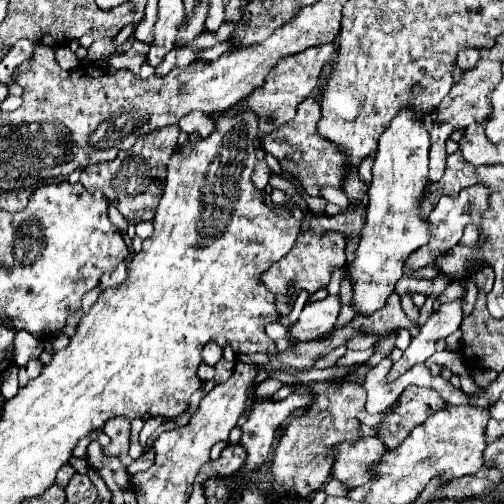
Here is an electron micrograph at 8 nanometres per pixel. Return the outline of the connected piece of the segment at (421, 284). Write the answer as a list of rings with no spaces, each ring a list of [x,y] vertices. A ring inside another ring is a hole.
[[[402,277],[400,284],[398,283],[396,289],[394,289],[400,296],[404,295],[407,291],[411,294],[422,293],[425,296],[430,296],[433,293],[433,285],[435,279],[419,280],[408,277]]]

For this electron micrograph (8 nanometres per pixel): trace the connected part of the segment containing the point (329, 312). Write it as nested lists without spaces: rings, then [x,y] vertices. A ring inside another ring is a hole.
[[[339,294],[327,296],[321,302],[309,302],[303,308],[299,320],[291,328],[285,328],[279,322],[267,324],[267,336],[271,336],[271,340],[279,338],[295,338],[299,342],[317,340],[335,328],[339,312],[341,312]]]

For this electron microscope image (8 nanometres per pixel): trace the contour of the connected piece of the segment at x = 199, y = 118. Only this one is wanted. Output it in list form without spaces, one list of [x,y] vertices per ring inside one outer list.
[[[189,112],[189,114],[185,114],[185,116],[181,118],[179,128],[185,130],[187,134],[191,134],[191,132],[195,132],[195,130],[207,134],[209,130],[213,130],[213,122],[211,122],[203,112]]]

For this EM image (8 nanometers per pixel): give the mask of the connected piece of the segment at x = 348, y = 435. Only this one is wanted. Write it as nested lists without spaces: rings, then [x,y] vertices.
[[[397,330],[391,332],[387,338],[379,340],[373,344],[373,354],[367,362],[357,366],[355,372],[349,372],[343,378],[337,380],[327,380],[327,382],[309,382],[309,384],[287,384],[293,394],[297,396],[307,396],[311,404],[303,408],[303,414],[291,420],[287,426],[283,438],[277,444],[275,458],[271,464],[271,474],[273,474],[273,486],[279,492],[287,492],[291,496],[303,496],[307,498],[315,490],[319,490],[329,474],[331,466],[335,462],[335,446],[341,442],[355,444],[355,440],[361,438],[361,422],[357,420],[357,414],[365,410],[365,400],[367,392],[359,380],[367,376],[375,364],[379,364],[383,358],[387,358],[395,346],[397,340]]]

